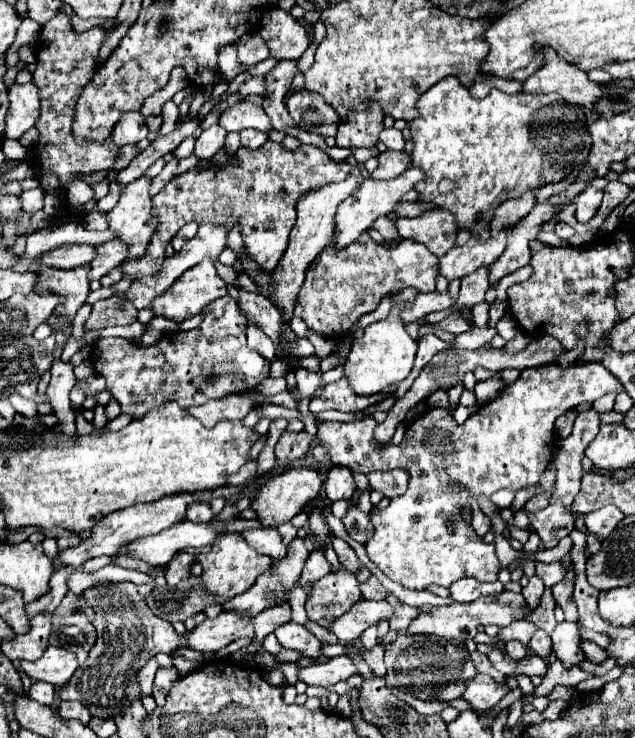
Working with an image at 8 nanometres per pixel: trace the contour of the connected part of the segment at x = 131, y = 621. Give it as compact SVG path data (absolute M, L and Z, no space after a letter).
M127 582L127 586L121 584L111 588L107 584L97 584L91 586L85 596L89 598L89 606L95 608L93 626L97 628L97 642L79 672L75 672L71 682L61 688L59 698L83 702L93 716L113 718L127 708L133 698L139 698L141 690L137 684L137 672L151 656L157 652L171 654L177 648L189 648L189 644L185 636L179 636L169 622L151 612L151 608L139 596L137 586L131 582Z

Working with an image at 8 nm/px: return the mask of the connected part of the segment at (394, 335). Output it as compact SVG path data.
M405 302L403 306L395 306L391 308L389 316L385 320L379 320L371 326L365 328L361 338L353 340L351 352L347 356L345 362L345 378L351 382L351 388L359 394L359 396L371 396L371 394L379 394L381 390L385 390L391 384L397 384L401 380L405 380L413 368L413 360L417 354L417 344L415 340L405 332L405 324L401 320L401 312L409 302Z

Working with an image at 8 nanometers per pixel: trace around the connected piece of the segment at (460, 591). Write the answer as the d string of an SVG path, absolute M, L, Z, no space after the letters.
M463 578L449 586L449 598L458 603L467 603L476 600L480 596L500 594L504 585L500 581L492 583L479 583L475 578Z

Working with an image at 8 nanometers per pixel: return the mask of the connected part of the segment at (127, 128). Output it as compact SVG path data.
M129 112L115 124L113 142L117 146L135 144L135 142L147 138L147 134L149 134L149 128L147 128L145 116L141 112Z

